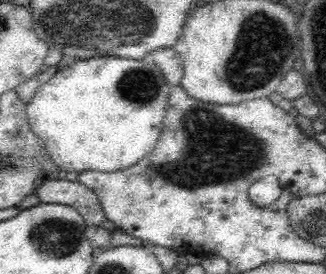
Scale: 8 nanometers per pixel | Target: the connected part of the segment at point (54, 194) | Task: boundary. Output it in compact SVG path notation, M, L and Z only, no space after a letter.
M45 179L33 189L39 203L62 204L77 209L88 226L99 226L105 221L103 208L94 191L78 181Z

